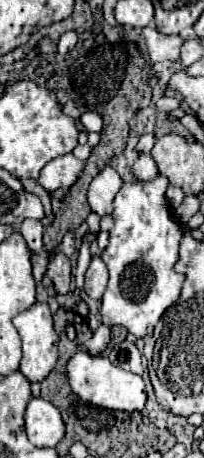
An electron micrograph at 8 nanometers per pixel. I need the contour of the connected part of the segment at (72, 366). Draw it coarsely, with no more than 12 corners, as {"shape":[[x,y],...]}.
{"shape":[[127,340],[109,358],[81,350],[67,362],[85,404],[143,410],[141,352]]}

